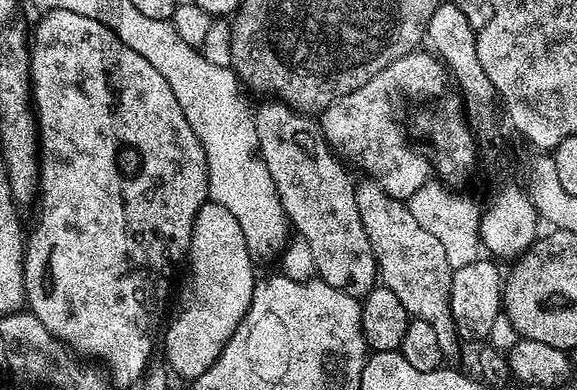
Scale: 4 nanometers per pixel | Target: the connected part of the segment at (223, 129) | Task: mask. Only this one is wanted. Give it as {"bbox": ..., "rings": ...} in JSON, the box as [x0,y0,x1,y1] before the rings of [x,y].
{"bbox":[150,42,290,259],"rings":[[[172,42],[172,46],[164,46],[164,54],[160,54],[160,58],[152,58],[150,64],[154,62],[156,62],[154,68],[160,66],[158,72],[164,70],[162,76],[166,76],[174,92],[174,100],[182,104],[182,112],[186,120],[190,120],[190,128],[194,128],[206,152],[209,199],[222,204],[238,220],[242,228],[242,236],[246,236],[246,248],[251,252],[253,259],[272,258],[276,253],[277,257],[289,241],[290,226],[284,217],[280,197],[276,195],[274,180],[260,158],[256,116],[253,107],[251,105],[248,107],[248,102],[244,99],[245,91],[235,70],[227,65],[224,67],[211,62],[199,49],[194,54],[188,54],[188,50],[184,50],[184,46],[176,46],[176,42]]]}

